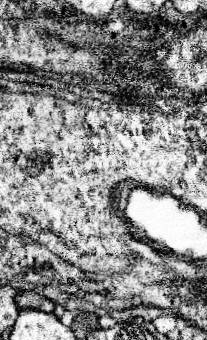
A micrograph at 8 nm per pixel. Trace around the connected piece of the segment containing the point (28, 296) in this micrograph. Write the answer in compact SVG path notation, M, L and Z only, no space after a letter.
M26 290L22 294L16 296L16 306L20 310L26 310L26 308L32 308L32 310L42 310L42 312L52 312L54 310L54 302L50 302L48 298L32 292L32 290Z

